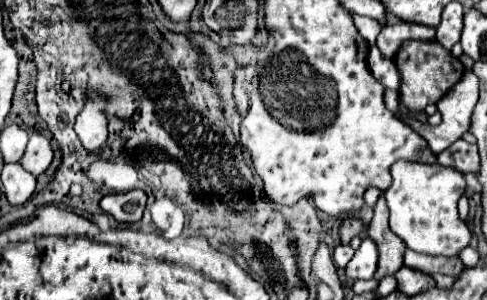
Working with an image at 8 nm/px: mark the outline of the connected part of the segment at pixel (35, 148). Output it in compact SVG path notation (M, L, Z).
M33 134L29 138L29 144L27 144L25 154L21 158L21 166L25 170L29 170L31 174L39 176L49 168L51 160L53 160L53 150L51 150L49 140L41 134Z

